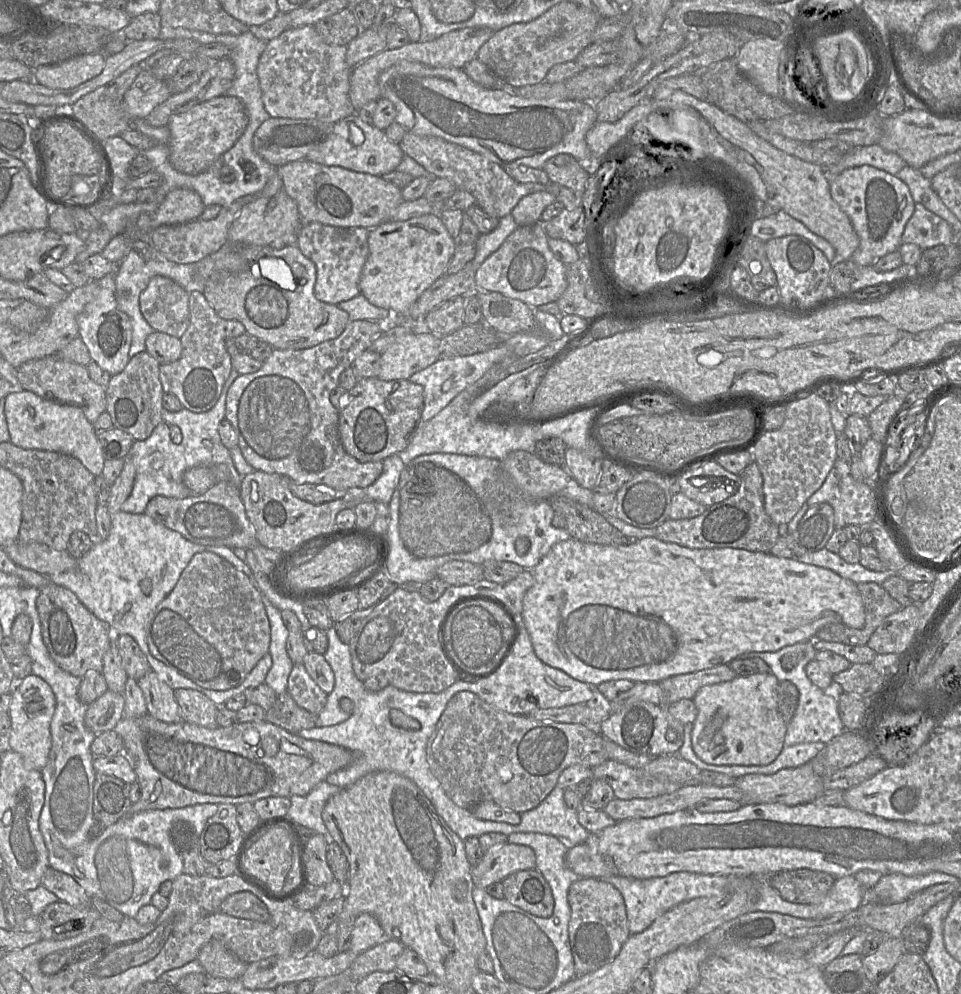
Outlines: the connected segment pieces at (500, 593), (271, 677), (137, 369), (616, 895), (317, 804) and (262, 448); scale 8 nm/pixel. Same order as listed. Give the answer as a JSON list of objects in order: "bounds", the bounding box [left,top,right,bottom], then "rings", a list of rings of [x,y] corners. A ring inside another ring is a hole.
[{"bounds":[350,569,534,692],"rings":[[[524,569],[516,578],[504,584],[483,579],[472,585],[449,585],[436,601],[427,601],[417,591],[407,591],[403,587],[398,587],[362,620],[350,641],[354,674],[363,683],[367,678],[385,674],[391,685],[406,692],[442,692],[457,680],[462,680],[447,657],[441,640],[449,608],[462,595],[480,592],[500,599],[513,613],[521,616],[524,596],[534,584],[532,570]]]},{"bounds":[262,595,294,696],"rings":[[[264,595],[262,601],[271,629],[269,653],[272,656],[272,666],[266,675],[265,683],[278,696],[287,691],[288,677],[294,665],[286,650],[289,630],[283,622],[281,611]]]},{"bounds":[106,351,163,441],"rings":[[[147,351],[130,358],[126,367],[111,376],[106,391],[106,411],[112,419],[113,427],[130,434],[135,441],[150,437],[162,420],[163,387],[160,381],[160,363]]]},{"bounds":[568,878,631,977],"rings":[[[581,878],[571,884],[568,901],[571,908],[569,943],[575,977],[579,977],[611,962],[631,934],[623,896],[609,882],[599,878]]]},{"bounds":[285,780,340,835],"rings":[[[326,780],[322,781],[306,796],[290,797],[291,806],[285,815],[299,826],[318,834],[329,835],[322,819],[322,811],[327,801],[340,791],[338,786],[330,785]]]},{"bounds":[225,320,386,489],"rings":[[[371,320],[350,321],[341,335],[316,346],[300,350],[273,349],[269,358],[263,362],[262,367],[257,372],[241,374],[234,380],[226,396],[225,418],[233,426],[238,437],[239,448],[245,460],[254,468],[254,470],[266,473],[277,473],[297,484],[309,483],[314,485],[326,485],[334,489],[366,489],[378,479],[383,471],[383,461],[361,463],[349,455],[344,449],[339,433],[339,410],[332,404],[330,394],[339,385],[341,374],[346,369],[352,367],[354,361],[363,352],[370,348],[373,340],[383,331],[384,323],[386,322]]]}]

